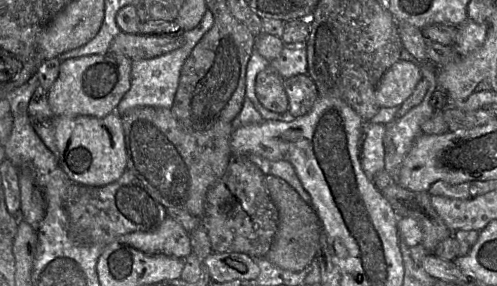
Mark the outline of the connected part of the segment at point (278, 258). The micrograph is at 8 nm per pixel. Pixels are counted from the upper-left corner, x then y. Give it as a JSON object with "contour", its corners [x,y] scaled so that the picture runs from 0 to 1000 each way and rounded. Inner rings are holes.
{"contour":[[[533,612],[531,636],[561,741],[557,811],[533,902],[573,944],[614,944],[644,878],[646,773],[630,724],[616,710],[579,636],[551,612]]]}

